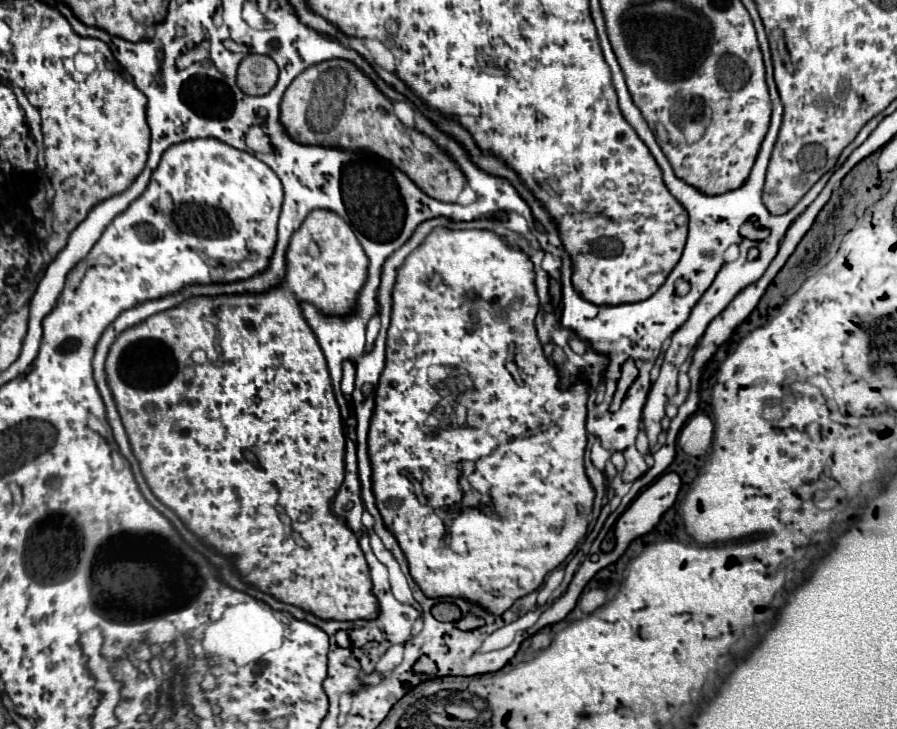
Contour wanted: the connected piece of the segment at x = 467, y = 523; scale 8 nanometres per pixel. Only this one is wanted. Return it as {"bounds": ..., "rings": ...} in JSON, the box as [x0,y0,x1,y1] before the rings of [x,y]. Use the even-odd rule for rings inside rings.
{"bounds":[369,228,595,616],"rings":[[[437,228],[433,230],[427,240],[415,248],[405,264],[399,268],[397,282],[393,288],[393,314],[391,314],[391,326],[387,332],[387,362],[385,370],[381,372],[379,388],[375,394],[375,414],[371,420],[369,428],[369,458],[371,458],[371,468],[373,468],[373,492],[377,500],[377,508],[383,516],[385,526],[393,532],[397,538],[403,554],[407,556],[409,562],[409,572],[417,586],[427,594],[427,596],[459,596],[467,598],[485,607],[495,616],[501,616],[508,610],[517,598],[537,590],[543,584],[543,578],[547,572],[557,568],[565,558],[573,552],[573,548],[579,544],[579,540],[587,532],[587,516],[591,514],[593,508],[593,498],[595,492],[585,476],[585,466],[583,466],[583,454],[585,454],[585,444],[587,444],[587,430],[585,430],[585,418],[587,418],[587,392],[589,386],[583,384],[583,376],[579,376],[579,382],[575,382],[575,388],[571,392],[561,392],[557,388],[559,384],[559,372],[557,368],[543,356],[543,348],[539,344],[537,332],[535,332],[535,316],[539,310],[539,298],[535,292],[535,274],[533,274],[533,264],[529,256],[521,250],[513,250],[505,244],[503,238],[489,230],[447,230],[447,228]],[[411,338],[417,342],[411,344]],[[515,342],[515,362],[521,372],[521,384],[513,380],[509,370],[505,368],[507,360],[507,348],[509,344]],[[433,364],[441,366],[461,366],[469,372],[469,378],[473,380],[473,390],[465,392],[459,396],[459,404],[467,408],[467,424],[463,428],[455,430],[435,430],[425,424],[427,416],[435,408],[435,404],[441,400],[439,392],[433,390],[433,386],[427,380],[427,368]],[[463,462],[473,462],[473,472],[469,474],[471,486],[481,494],[487,496],[489,500],[481,504],[481,510],[477,508],[465,508],[459,506],[457,502],[463,500],[463,490],[461,490],[461,464]],[[415,480],[421,484],[421,498],[417,496],[415,490]]]}

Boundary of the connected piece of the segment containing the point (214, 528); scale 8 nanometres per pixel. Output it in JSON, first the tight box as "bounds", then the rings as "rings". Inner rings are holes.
{"bounds":[105,210,379,620],"rings":[[[315,210],[307,220],[301,224],[301,228],[291,238],[289,250],[287,250],[287,280],[283,282],[283,288],[273,288],[271,292],[263,292],[263,296],[219,296],[219,300],[187,300],[187,304],[159,312],[151,316],[151,320],[145,320],[143,324],[131,328],[131,332],[123,332],[119,340],[111,346],[109,358],[105,362],[107,380],[111,384],[111,392],[115,396],[115,402],[119,404],[119,414],[125,426],[125,432],[129,436],[131,448],[135,458],[141,464],[141,472],[151,488],[151,492],[177,516],[189,526],[191,532],[195,532],[199,538],[203,538],[209,546],[219,550],[221,554],[235,556],[235,566],[241,574],[241,578],[253,586],[257,586],[261,592],[267,592],[275,596],[281,602],[295,604],[307,612],[313,612],[319,618],[325,620],[357,620],[357,618],[377,618],[379,606],[375,604],[375,596],[371,596],[371,578],[367,576],[367,562],[363,558],[363,552],[359,548],[357,536],[347,526],[345,520],[337,518],[331,510],[333,498],[337,496],[337,490],[343,484],[345,476],[345,434],[341,424],[339,406],[333,394],[331,378],[327,374],[327,362],[323,360],[323,352],[319,352],[319,344],[315,344],[315,336],[311,328],[307,328],[307,322],[303,320],[299,312],[299,302],[311,302],[319,312],[327,316],[347,316],[357,306],[357,294],[367,282],[367,268],[369,258],[363,252],[359,240],[355,238],[349,224],[335,216],[335,212],[327,210]],[[211,318],[217,318],[217,324],[211,322]],[[193,350],[205,350],[207,362],[203,366],[189,366],[189,356]],[[183,400],[187,404],[207,408],[207,410],[185,410]]]}

